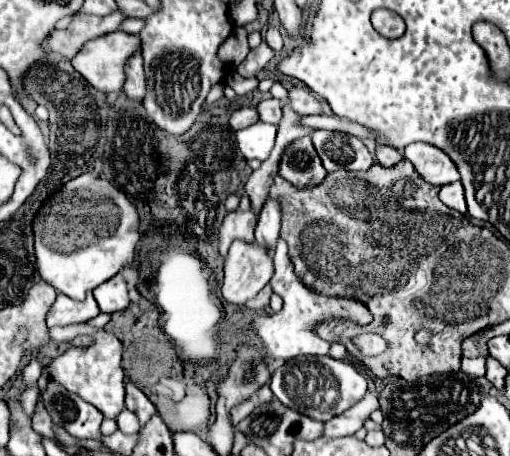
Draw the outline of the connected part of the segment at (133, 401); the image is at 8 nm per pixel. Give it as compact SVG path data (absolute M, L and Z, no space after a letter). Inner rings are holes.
M132 382L126 384L126 408L138 416L140 426L144 426L144 424L156 414L154 404L146 398L146 394L144 394L140 388L136 388Z

